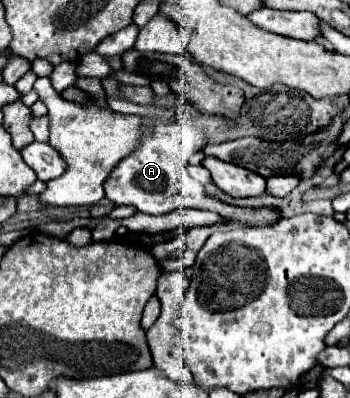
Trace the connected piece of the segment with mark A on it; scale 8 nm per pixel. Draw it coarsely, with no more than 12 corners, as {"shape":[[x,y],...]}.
{"shape":[[195,112],[159,124],[105,182],[117,206],[145,214],[215,212],[243,226],[279,208],[209,196],[187,172],[205,146]]}

